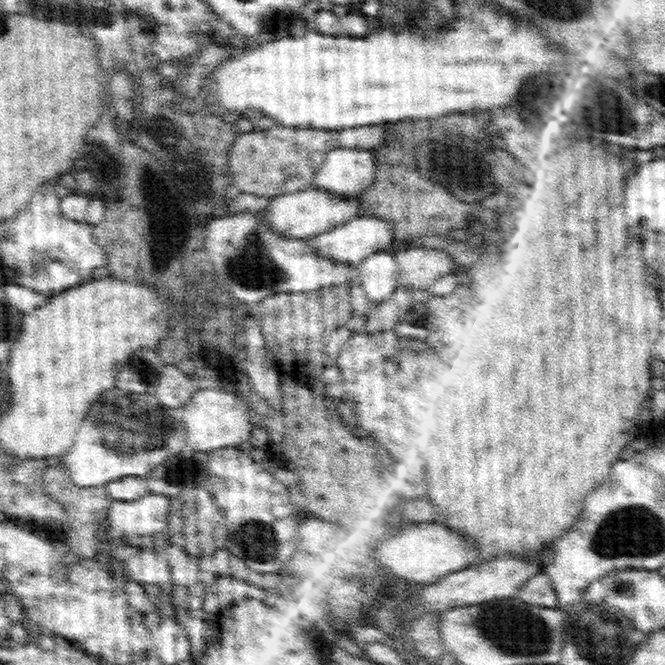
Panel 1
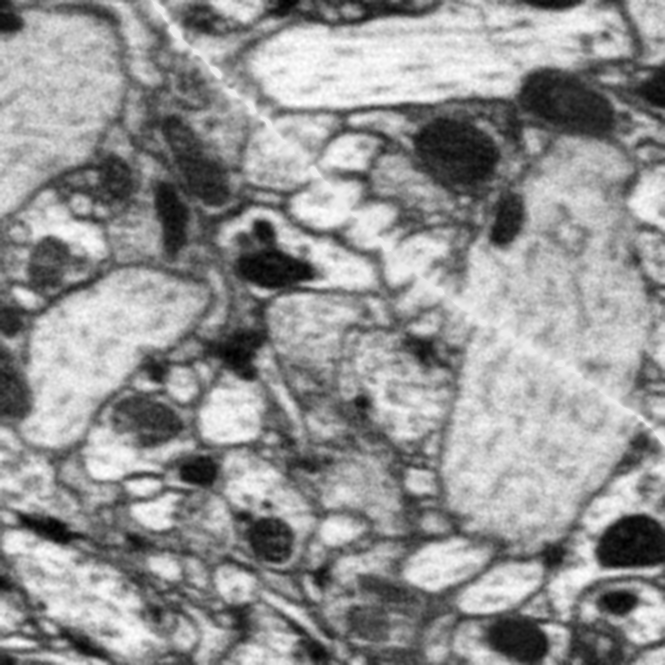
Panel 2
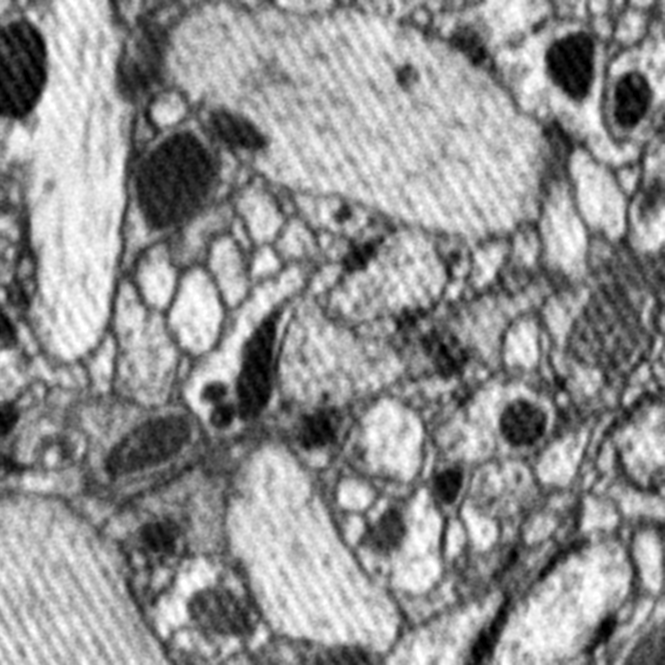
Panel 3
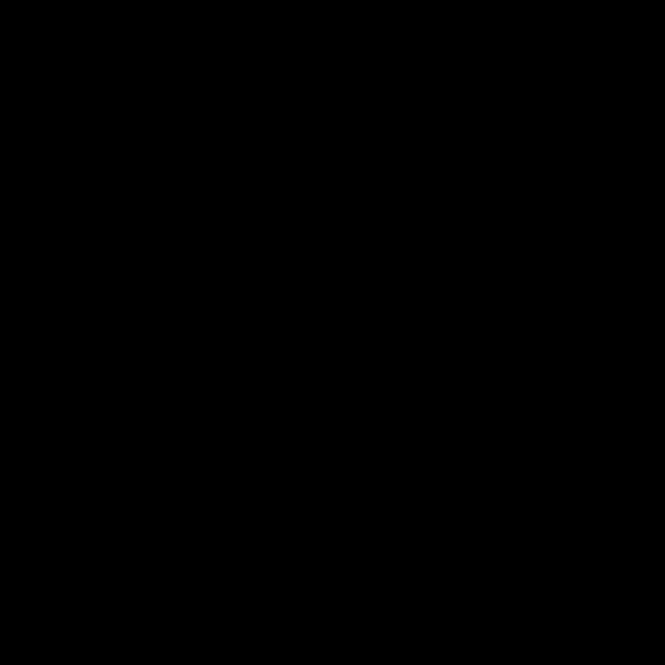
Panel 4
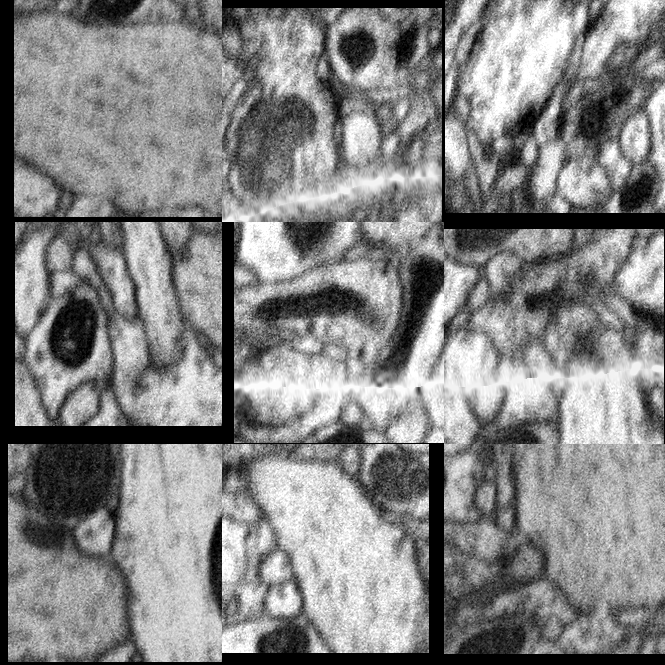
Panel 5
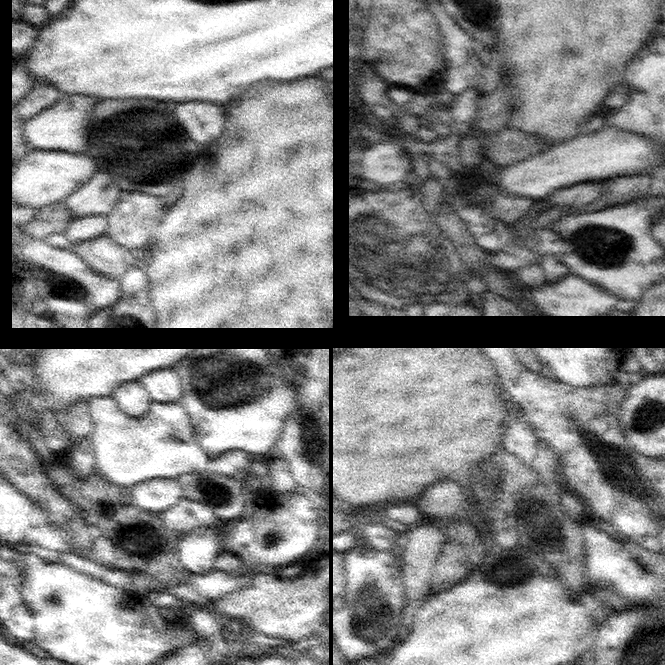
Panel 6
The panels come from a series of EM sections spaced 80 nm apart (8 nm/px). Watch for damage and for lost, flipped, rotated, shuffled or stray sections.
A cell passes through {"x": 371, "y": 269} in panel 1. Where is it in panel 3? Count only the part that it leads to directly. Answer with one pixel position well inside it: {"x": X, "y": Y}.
{"x": 265, "y": 261}

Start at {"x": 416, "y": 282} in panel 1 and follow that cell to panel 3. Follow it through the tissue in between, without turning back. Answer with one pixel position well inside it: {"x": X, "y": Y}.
{"x": 262, "y": 214}

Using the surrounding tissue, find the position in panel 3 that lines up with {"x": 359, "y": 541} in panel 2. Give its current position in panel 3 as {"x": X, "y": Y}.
{"x": 536, "y": 339}

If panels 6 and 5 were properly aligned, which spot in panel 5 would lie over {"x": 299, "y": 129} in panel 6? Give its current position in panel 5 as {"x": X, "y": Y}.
{"x": 83, "y": 627}

